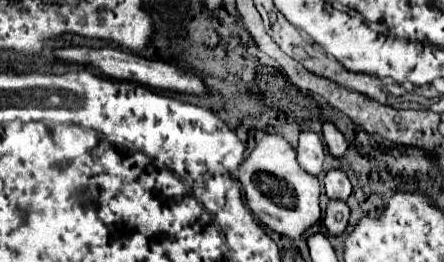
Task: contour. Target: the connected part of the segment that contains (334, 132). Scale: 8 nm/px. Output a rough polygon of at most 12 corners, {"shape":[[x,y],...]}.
{"shape":[[330,121],[322,123],[322,133],[330,153],[342,157],[348,149],[344,135]]}

